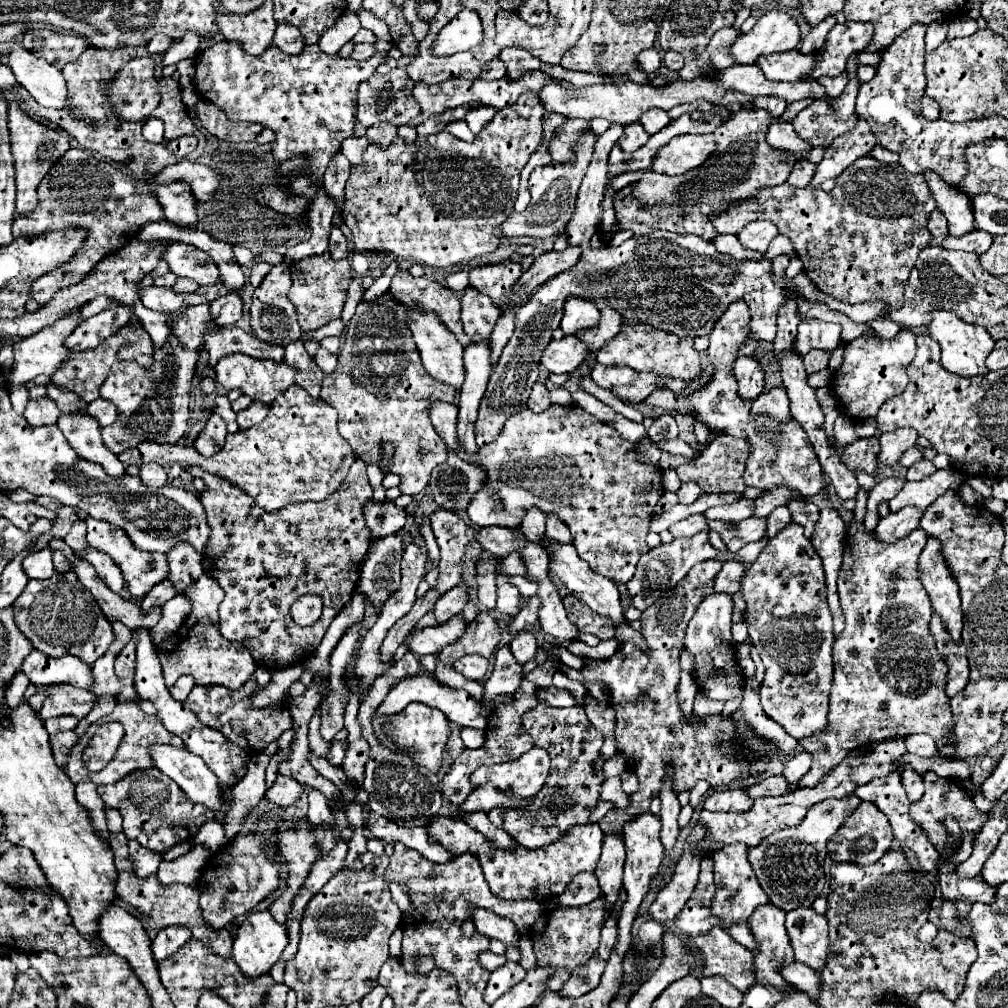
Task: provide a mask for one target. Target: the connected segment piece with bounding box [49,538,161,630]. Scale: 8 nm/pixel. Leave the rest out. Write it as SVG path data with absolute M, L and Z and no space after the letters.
M51 538L49 540L49 548L51 550L61 550L65 552L65 556L69 556L69 560L73 560L77 564L75 574L79 576L81 584L85 584L85 588L89 588L89 592L93 594L93 598L97 600L97 604L101 606L101 612L105 614L105 618L109 622L123 622L127 628L137 628L137 626L145 626L145 628L153 628L153 624L157 624L157 618L161 618L161 608L151 608L149 612L141 612L139 604L135 604L133 600L123 600L119 594L111 592L107 588L107 584L97 576L95 568L85 562L85 560L77 560L73 556L73 550L61 540L61 538Z

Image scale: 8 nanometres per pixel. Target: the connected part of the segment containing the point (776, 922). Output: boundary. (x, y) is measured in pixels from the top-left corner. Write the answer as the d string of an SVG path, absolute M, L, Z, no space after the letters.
M773 904L759 906L749 918L749 926L759 944L753 954L757 980L785 986L787 982L777 976L777 968L785 964L785 960L793 960L791 940L785 930L785 912Z

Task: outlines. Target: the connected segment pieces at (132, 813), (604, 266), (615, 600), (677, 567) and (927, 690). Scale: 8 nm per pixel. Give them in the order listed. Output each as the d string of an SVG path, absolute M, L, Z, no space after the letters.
M157 768L135 770L119 782L99 786L97 790L107 806L121 812L125 836L135 838L145 848L161 854L173 848L177 842L187 840L195 834L193 830L199 830L207 820L215 818L213 810L191 802L185 792L181 792L181 788L173 780L169 780L169 776L157 772Z
M611 124L611 128L597 138L593 160L581 182L575 210L565 228L567 244L581 248L577 264L553 276L553 280L531 294L531 300L517 308L515 334L503 348L503 354L499 356L487 384L487 392L481 400L479 416L475 422L477 446L493 442L503 430L505 420L527 406L531 388L539 376L541 352L545 350L545 344L549 344L557 322L561 322L567 294L589 298L593 302L601 300L601 296L609 296L609 300L613 300L613 308L621 308L621 312L625 312L625 322L641 320L643 324L663 328L665 332L691 338L709 334L715 320L733 300L745 300L751 308L749 337L755 342L775 340L777 310L785 302L785 296L793 294L773 284L769 274L769 260L735 260L729 254L717 252L713 242L707 242L695 234L673 232L667 232L665 238L659 234L635 236L633 240L623 242L619 248L589 248L595 226L601 222L601 196L605 190L607 158L621 132L623 128L619 124Z
M547 538L541 540L543 546L551 546L551 562L549 562L549 568L553 574L557 574L563 584L579 598L583 600L589 608L593 608L593 612L599 612L601 616L609 616L613 620L613 624L621 624L625 620L623 616L623 608L621 608L621 602L619 602L619 590L615 586L613 580L605 578L605 576L599 576L595 574L589 564L585 564L585 560L581 560L573 548L573 544L555 544L555 542L547 542Z
M697 532L695 536L689 536L689 538L675 538L671 544L661 544L653 550L649 550L645 556L641 556L639 564L637 564L637 572L633 576L633 580L627 582L627 590L629 590L629 596L631 596L631 602L637 610L645 610L649 608L651 604L655 604L657 598L663 596L663 592L671 590L677 586L677 582L681 578L687 576L687 572L699 564L699 562L705 562L705 560L741 560L741 564L747 560L747 562L753 562L761 550L767 546L769 538L763 538L759 542L749 542L747 546L741 548L741 552L733 554L733 552L717 552L711 544L709 544L709 534L707 532Z
M863 526L855 534L851 534L851 538L847 538L843 564L837 578L841 608L845 612L847 624L833 644L835 676L829 694L827 728L819 732L819 740L803 738L799 742L813 756L813 770L809 770L799 780L799 786L805 788L817 784L817 780L821 780L821 776L829 772L833 764L839 764L847 756L847 752L859 746L893 738L907 738L915 732L933 736L937 744L943 746L941 756L953 758L955 740L951 738L951 732L955 728L955 720L949 706L949 696L945 694L947 664L939 656L935 640L929 632L933 608L917 572L917 558L925 546L925 540L927 532L917 528L909 536L897 540L897 544L885 544L875 536L875 532L869 532Z

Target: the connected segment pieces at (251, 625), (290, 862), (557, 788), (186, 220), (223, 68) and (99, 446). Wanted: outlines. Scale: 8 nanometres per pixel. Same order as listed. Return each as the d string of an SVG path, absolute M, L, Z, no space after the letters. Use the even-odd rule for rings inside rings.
M355 460L355 464L349 468L345 482L333 494L329 494L329 498L321 502L287 504L285 508L275 512L265 512L261 506L257 506L257 502L249 498L247 492L243 492L237 484L231 484L225 478L209 474L199 466L189 466L187 470L191 472L191 476L205 482L201 502L207 512L211 536L203 552L203 572L215 578L225 592L225 598L219 604L221 636L231 642L241 642L251 652L255 662L267 670L283 670L291 664L301 664L317 650L317 644L321 644L321 636L325 636L331 620L351 600L359 580L363 556L373 538L363 518L363 504L373 496L373 488L365 472L365 462ZM291 526L295 526L297 532L289 532ZM307 592L319 594L325 602L325 608L319 622L301 628L291 620L289 608L297 600L297 596Z
M301 820L299 826L297 826L297 830L287 830L287 832L279 834L279 852L287 854L287 868L289 868L287 888L283 890L281 898L277 902L273 902L271 908L269 908L269 912L273 914L273 918L279 924L285 924L285 916L287 916L287 912L291 908L291 902L293 902L295 894L301 890L301 886L303 886L303 882L305 882L307 874L309 874L309 868L313 866L313 862L317 860L317 856L325 854L325 852L329 852L333 848L333 844L335 844L333 836L335 836L333 828L315 828L315 830L311 830L307 820Z
M537 704L537 708L529 710L529 714L523 716L523 726L529 732L529 736L533 738L535 746L547 750L547 754L551 756L551 772L547 776L545 788L535 796L533 804L529 804L527 808L495 808L489 812L489 820L493 824L497 824L497 828L503 828L513 840L517 840L517 844L521 844L523 848L541 848L541 844L551 844L553 840L557 840L557 836L561 836L561 832L565 832L565 828L571 828L573 824L587 824L589 822L589 812L593 812L593 808L597 806L599 800L599 790L603 784L603 758L601 758L601 734L593 728L593 724L587 720L585 710L581 706L571 706L571 708L549 708L547 704Z
M185 182L163 184L153 190L157 202L161 204L165 218L177 222L179 226L195 226L197 224L197 210L195 210L195 196Z
M361 10L357 16L363 28L369 28L377 36L377 56L369 60L325 54L319 50L319 46L305 46L301 56L283 54L275 46L265 50L263 56L249 56L239 42L229 40L215 42L195 58L195 88L205 100L217 104L229 120L259 122L275 132L275 142L271 144L275 164L281 164L293 156L309 156L311 160L311 176L297 176L285 182L285 186L299 196L309 196L309 228L313 234L307 242L289 248L285 262L295 262L327 250L335 200L327 196L323 186L313 186L313 182L323 180L331 156L339 152L341 142L353 134L359 82L371 78L375 68L383 62L393 46L391 34L387 30L379 30L381 20L377 16L373 16L369 10Z
M61 416L57 426L79 458L101 464L105 472L109 472L109 476L125 474L125 466L117 460L113 452L109 452L109 448L105 448L101 426L91 416Z

